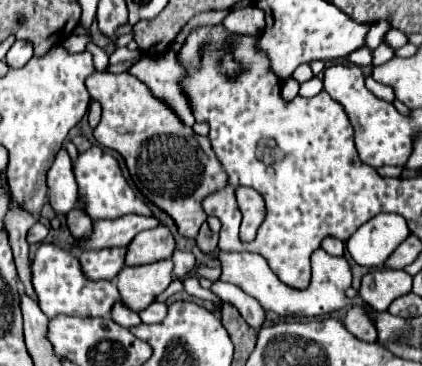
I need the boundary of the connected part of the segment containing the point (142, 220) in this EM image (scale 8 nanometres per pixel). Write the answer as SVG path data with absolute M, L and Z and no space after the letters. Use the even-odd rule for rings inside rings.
M127 214L119 220L99 220L93 222L93 234L81 242L81 248L113 248L113 246L129 246L131 240L147 228L155 228L161 222L155 216L139 216Z

